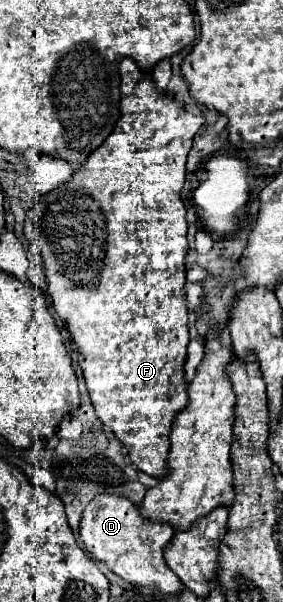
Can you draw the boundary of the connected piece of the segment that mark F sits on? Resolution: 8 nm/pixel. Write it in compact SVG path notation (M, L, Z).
M125 58L119 63L121 75L121 122L117 122L117 130L89 156L85 166L79 166L73 178L61 186L61 190L53 190L53 194L45 194L45 198L37 198L33 208L27 212L25 218L25 232L37 232L39 238L39 254L47 274L47 294L53 300L55 312L65 320L65 328L69 330L73 344L79 352L79 366L83 368L83 376L87 380L87 390L93 402L93 408L117 440L127 448L131 462L145 474L155 478L167 476L167 456L169 456L169 432L171 422L179 410L187 404L187 384L185 384L185 360L187 360L187 344L189 344L189 328L187 328L187 300L185 300L185 254L189 252L187 246L187 222L185 222L185 206L181 200L181 188L185 182L185 162L191 150L191 142L195 132L203 124L201 114L193 114L181 108L175 100L167 98L165 92L159 92L153 86L151 74L141 74L141 68L131 60Z

